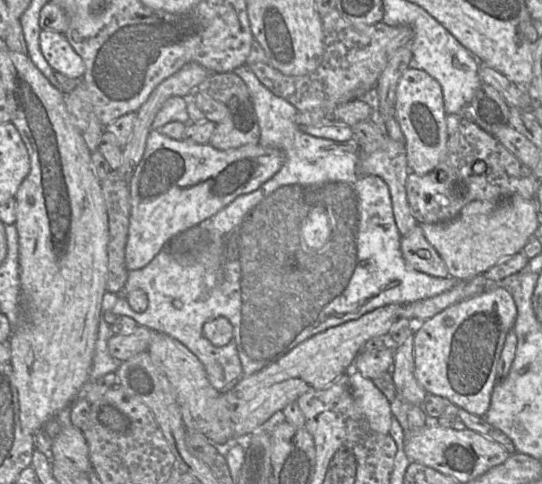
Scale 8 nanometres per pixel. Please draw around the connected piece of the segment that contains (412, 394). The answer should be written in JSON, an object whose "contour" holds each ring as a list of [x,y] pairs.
{"contour":[[[413,330],[404,343],[398,345],[393,352],[394,362],[391,374],[398,397],[413,405],[422,406],[428,393],[418,383],[414,372]]]}

